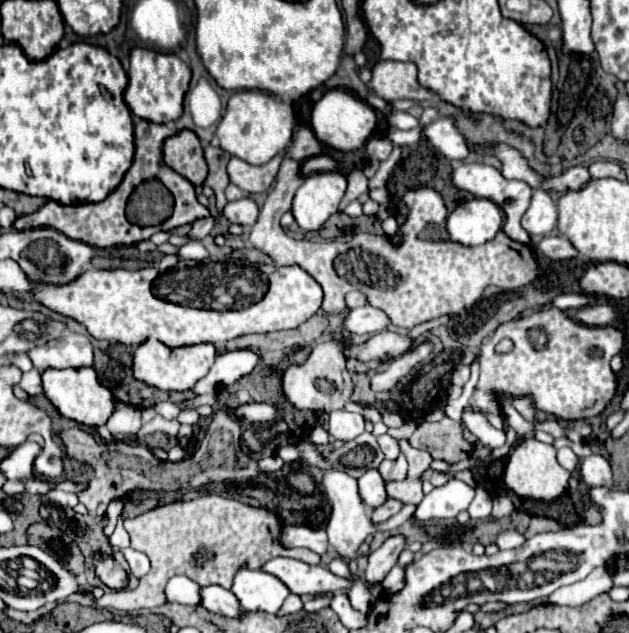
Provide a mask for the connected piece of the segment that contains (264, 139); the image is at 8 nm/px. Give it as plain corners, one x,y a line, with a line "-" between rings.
253,90
235,92
229,98
225,116
217,126
217,138
221,142
221,148
231,156
237,156
257,166
267,164
273,156
281,154
289,146
291,134
293,134
293,110
287,104
275,100
273,96

